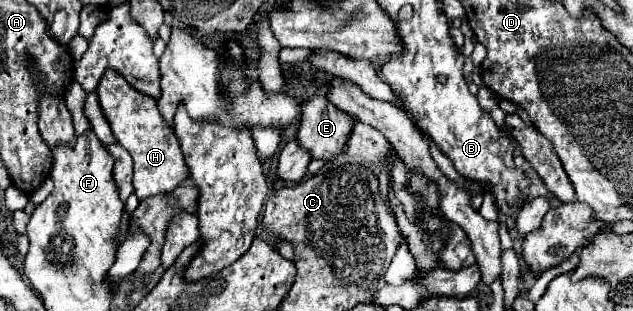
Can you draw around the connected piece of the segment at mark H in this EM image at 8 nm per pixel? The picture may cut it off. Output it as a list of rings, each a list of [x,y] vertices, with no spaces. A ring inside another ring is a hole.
[[[106,69],[98,83],[96,95],[116,141],[134,159],[134,193],[138,199],[174,191],[178,183],[188,177],[188,167],[184,163],[174,131],[162,123],[156,101],[144,93],[138,93],[122,75],[114,73],[114,69]]]

